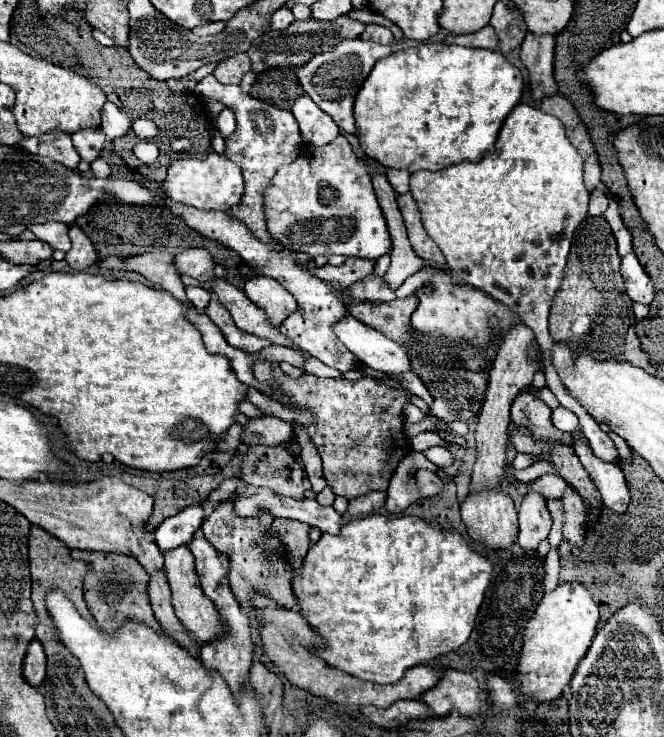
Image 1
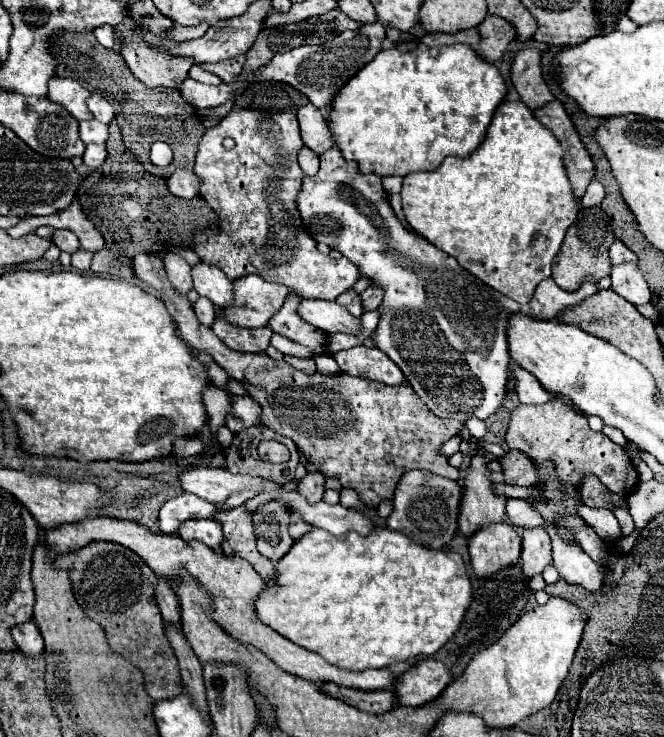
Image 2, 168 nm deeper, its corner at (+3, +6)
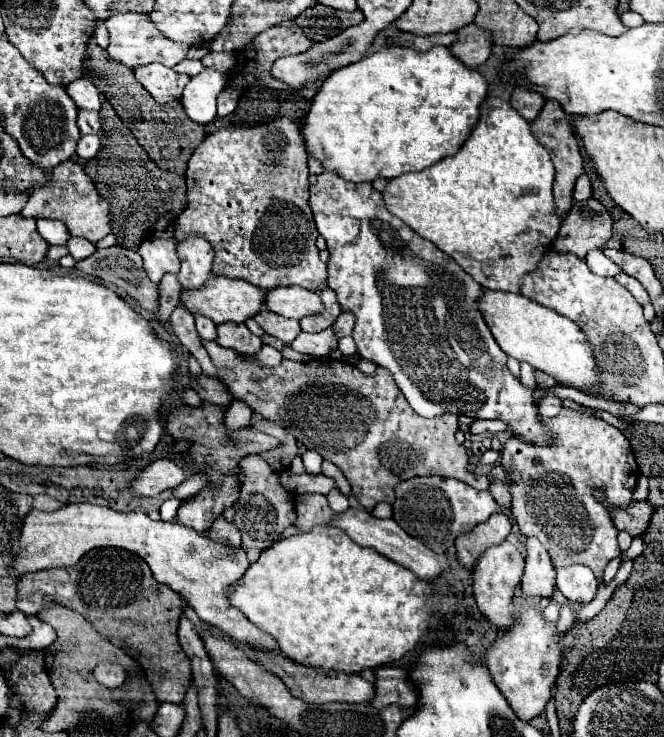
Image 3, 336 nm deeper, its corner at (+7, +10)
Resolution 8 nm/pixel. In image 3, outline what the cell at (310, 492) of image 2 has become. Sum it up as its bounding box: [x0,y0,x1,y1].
[295,494,335,532]

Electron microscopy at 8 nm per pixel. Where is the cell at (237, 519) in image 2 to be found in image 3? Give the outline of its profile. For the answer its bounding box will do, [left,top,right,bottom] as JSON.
[207,516,241,546]

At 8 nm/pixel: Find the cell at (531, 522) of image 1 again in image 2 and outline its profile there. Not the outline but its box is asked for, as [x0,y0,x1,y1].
[521,528,551,576]

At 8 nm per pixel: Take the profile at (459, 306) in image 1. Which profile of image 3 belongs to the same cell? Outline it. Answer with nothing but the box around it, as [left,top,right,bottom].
[311,172,553,446]

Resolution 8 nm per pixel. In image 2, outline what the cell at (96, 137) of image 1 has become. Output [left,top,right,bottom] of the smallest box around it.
[79,120,107,144]

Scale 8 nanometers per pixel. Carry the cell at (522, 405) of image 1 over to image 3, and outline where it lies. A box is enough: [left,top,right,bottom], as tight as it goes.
[501,408,641,584]

